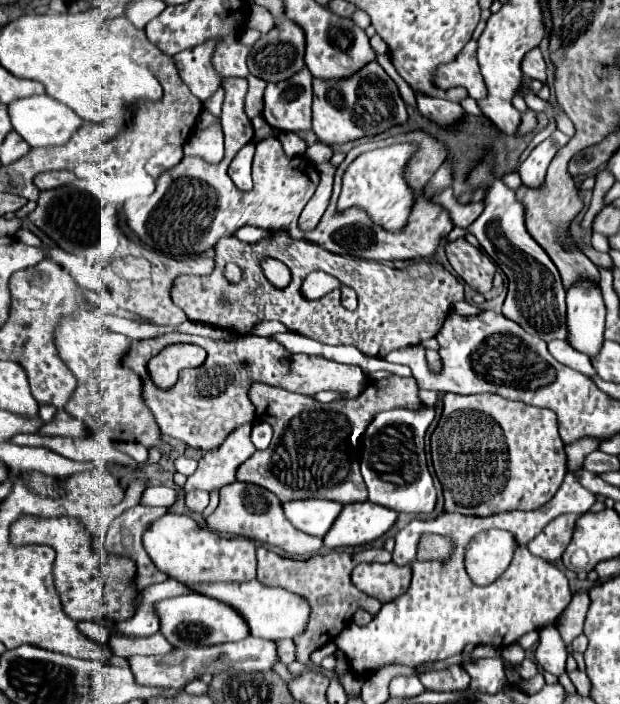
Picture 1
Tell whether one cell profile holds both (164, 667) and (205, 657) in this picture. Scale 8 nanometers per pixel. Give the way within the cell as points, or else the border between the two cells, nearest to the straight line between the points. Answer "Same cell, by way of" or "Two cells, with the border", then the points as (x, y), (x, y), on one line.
Same cell, by way of (179, 657)

